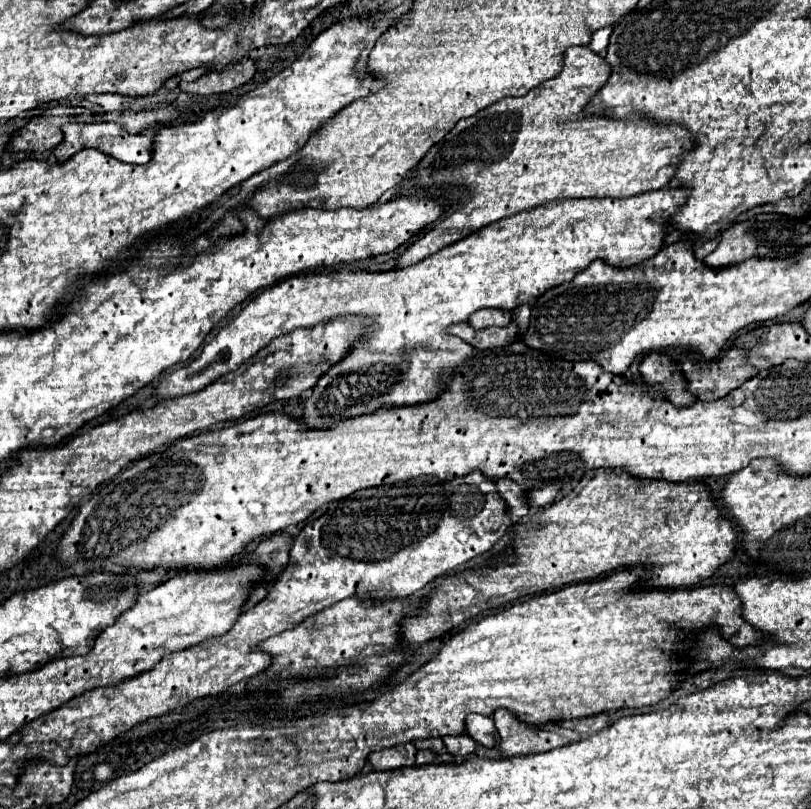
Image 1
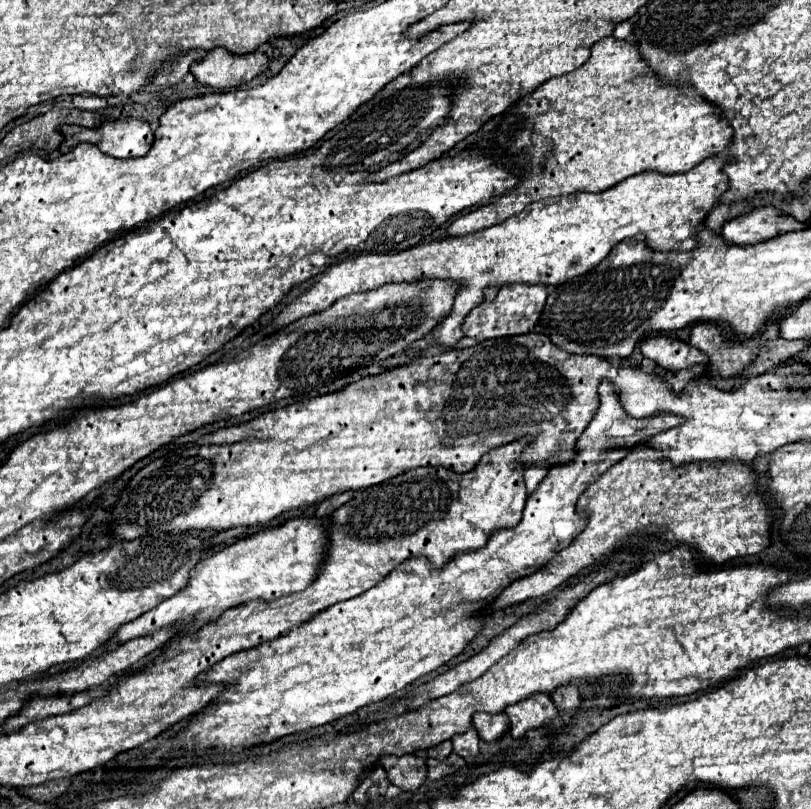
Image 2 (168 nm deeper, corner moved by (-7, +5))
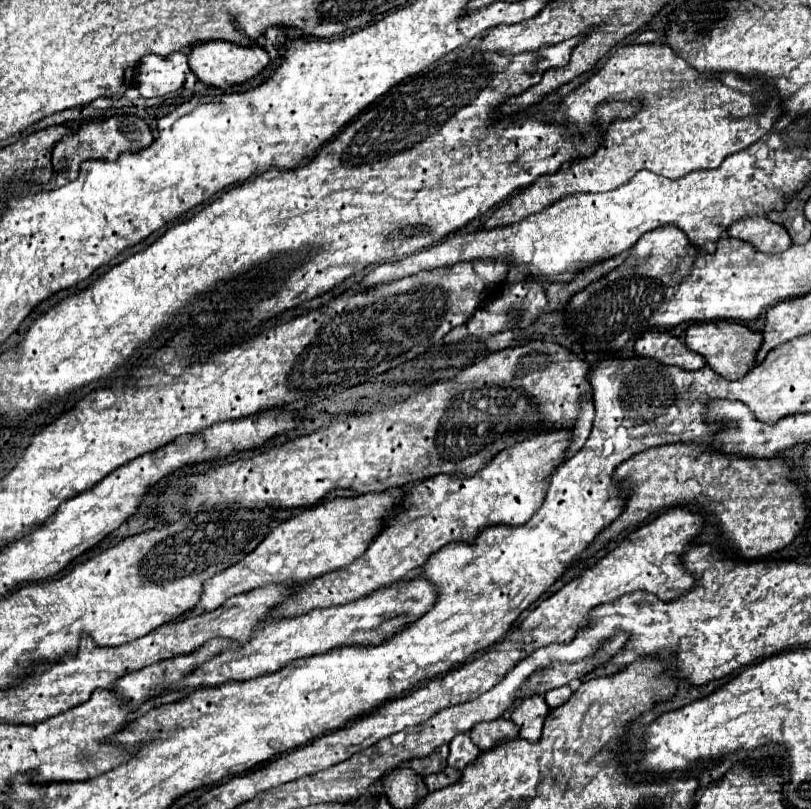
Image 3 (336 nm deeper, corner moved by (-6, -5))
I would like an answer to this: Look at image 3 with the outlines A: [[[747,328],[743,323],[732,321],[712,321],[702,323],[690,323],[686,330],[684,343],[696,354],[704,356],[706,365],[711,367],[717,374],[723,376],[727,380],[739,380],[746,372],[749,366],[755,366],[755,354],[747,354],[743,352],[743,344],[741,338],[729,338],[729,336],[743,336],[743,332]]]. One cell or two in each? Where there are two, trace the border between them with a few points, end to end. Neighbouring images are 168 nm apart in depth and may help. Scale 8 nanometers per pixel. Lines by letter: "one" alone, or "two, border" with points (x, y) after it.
A: one

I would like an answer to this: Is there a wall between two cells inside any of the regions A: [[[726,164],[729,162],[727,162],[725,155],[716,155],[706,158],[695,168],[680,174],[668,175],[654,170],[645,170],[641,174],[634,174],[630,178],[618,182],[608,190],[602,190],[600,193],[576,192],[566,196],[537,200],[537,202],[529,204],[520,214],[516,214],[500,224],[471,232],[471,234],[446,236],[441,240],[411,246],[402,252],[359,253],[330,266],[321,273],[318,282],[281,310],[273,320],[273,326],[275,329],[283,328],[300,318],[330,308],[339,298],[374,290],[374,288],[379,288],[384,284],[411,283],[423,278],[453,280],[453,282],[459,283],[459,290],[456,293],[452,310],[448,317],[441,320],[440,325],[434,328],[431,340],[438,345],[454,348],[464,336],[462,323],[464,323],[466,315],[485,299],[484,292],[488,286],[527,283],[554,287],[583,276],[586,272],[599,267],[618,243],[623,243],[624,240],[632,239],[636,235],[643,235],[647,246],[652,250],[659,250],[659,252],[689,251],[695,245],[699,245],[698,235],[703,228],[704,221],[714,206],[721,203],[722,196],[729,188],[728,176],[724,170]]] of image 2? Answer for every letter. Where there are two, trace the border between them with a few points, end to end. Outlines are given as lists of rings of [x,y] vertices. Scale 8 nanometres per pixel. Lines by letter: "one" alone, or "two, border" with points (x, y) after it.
A: one

